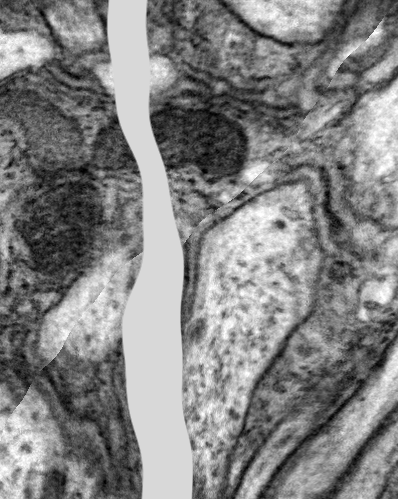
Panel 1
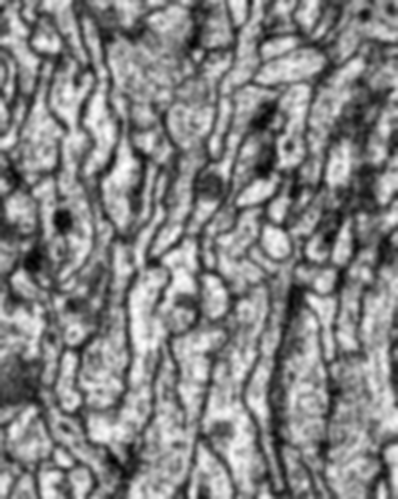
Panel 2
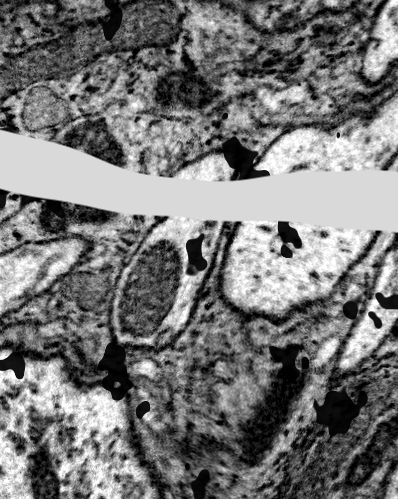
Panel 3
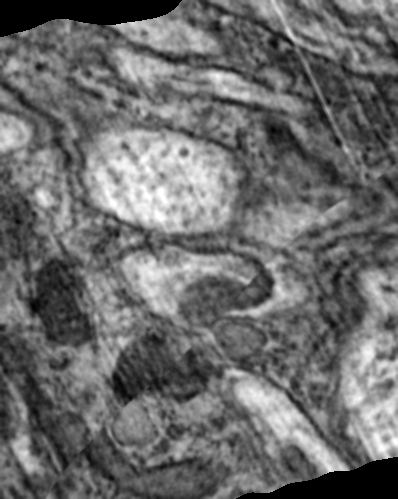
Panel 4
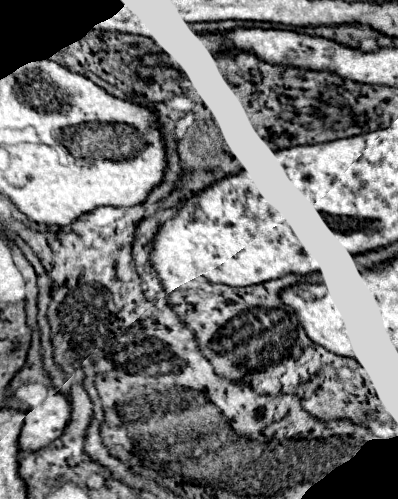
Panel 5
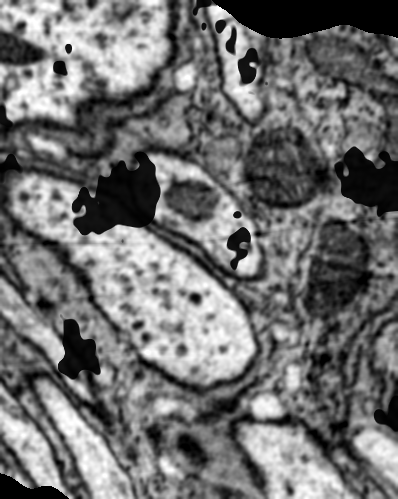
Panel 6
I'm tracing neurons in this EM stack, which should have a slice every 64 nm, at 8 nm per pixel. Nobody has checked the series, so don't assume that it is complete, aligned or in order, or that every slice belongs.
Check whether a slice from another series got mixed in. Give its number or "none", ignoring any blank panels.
2

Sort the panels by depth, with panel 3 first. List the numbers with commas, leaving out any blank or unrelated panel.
3, 4, 6, 1, 5

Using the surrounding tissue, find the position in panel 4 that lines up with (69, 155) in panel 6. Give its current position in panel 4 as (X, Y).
(373, 256)

